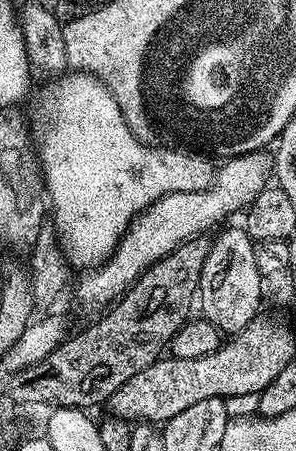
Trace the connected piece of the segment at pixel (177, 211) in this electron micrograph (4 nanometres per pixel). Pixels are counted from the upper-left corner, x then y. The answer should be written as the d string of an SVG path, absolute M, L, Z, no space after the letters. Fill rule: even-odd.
M268 150L252 151L246 155L237 155L234 159L224 160L216 168L213 183L206 191L172 191L170 195L161 195L154 201L151 206L140 211L138 215L133 216L133 220L129 223L125 235L116 247L113 248L111 254L104 260L102 267L97 267L94 271L89 271L77 283L77 299L85 307L101 307L97 309L105 309L114 301L124 295L125 290L135 282L143 272L153 263L160 261L165 255L183 245L189 239L195 239L204 236L205 231L212 232L221 224L229 219L233 214L244 212L250 203L255 201L255 197L259 197L259 193L270 182L271 179L271 155Z

